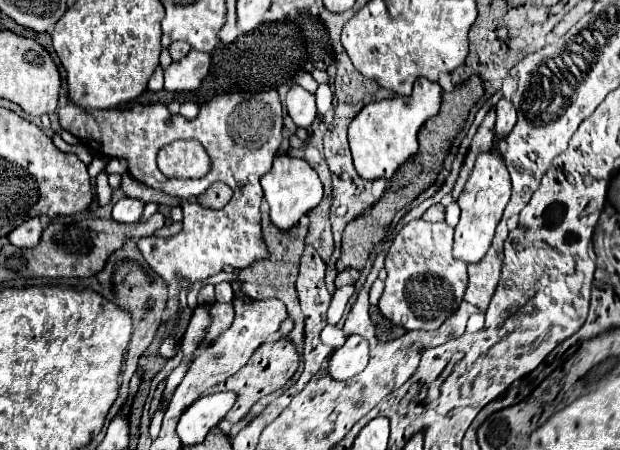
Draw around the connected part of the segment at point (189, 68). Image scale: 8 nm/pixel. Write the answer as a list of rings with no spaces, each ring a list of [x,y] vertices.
[[[190,51],[184,59],[172,61],[164,69],[164,87],[168,91],[194,91],[208,75],[210,55],[202,51]]]

